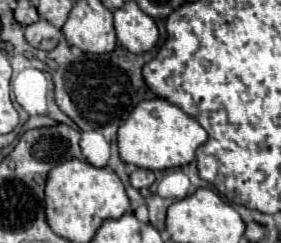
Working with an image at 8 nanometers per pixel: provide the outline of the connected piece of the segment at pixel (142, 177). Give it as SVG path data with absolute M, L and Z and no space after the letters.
M134 169L134 171L130 173L130 183L132 183L132 187L136 187L136 189L150 187L154 181L156 181L156 177L154 177L154 173L148 171L148 169Z

